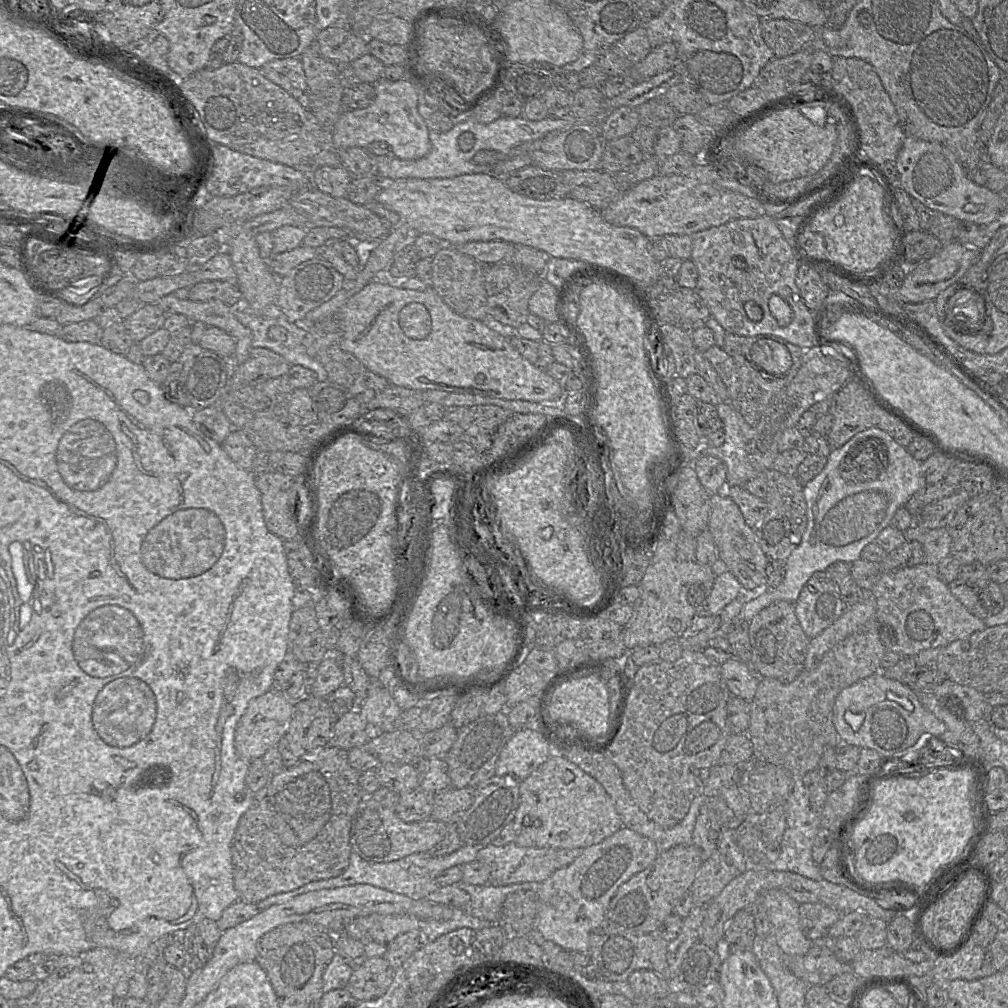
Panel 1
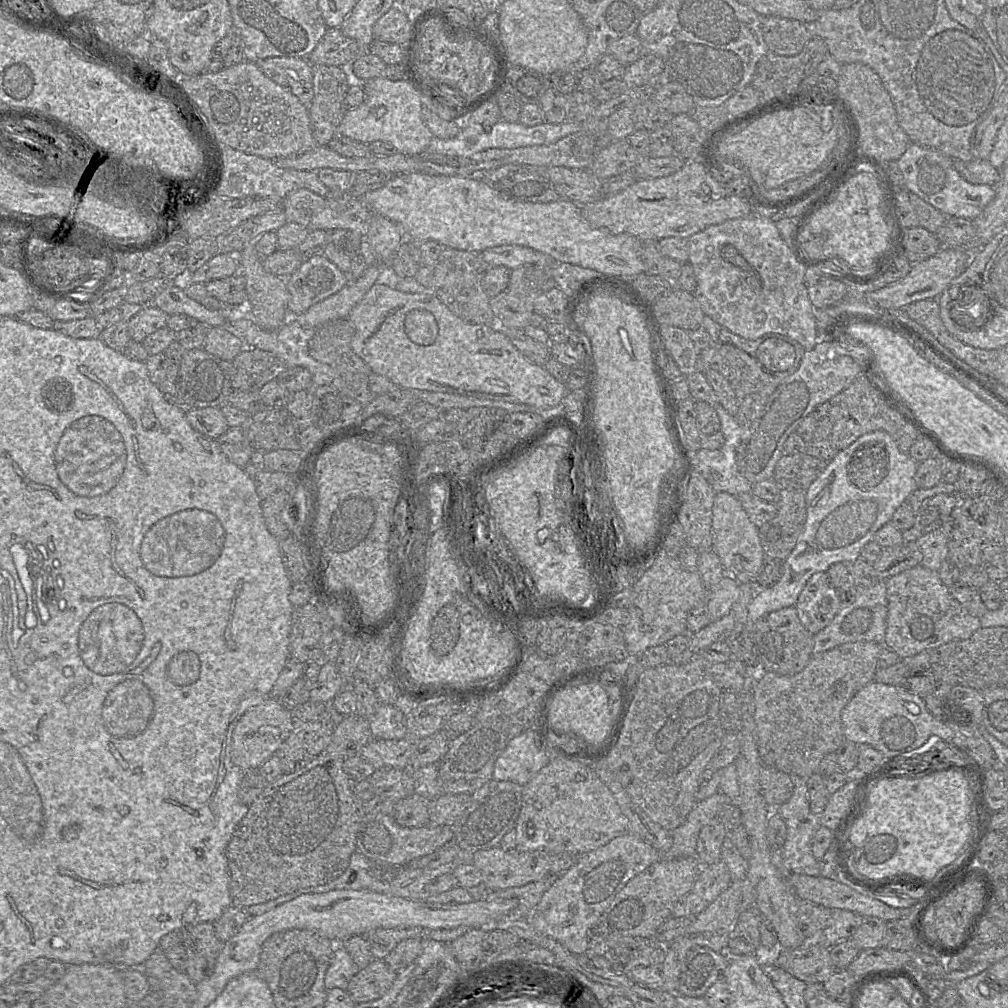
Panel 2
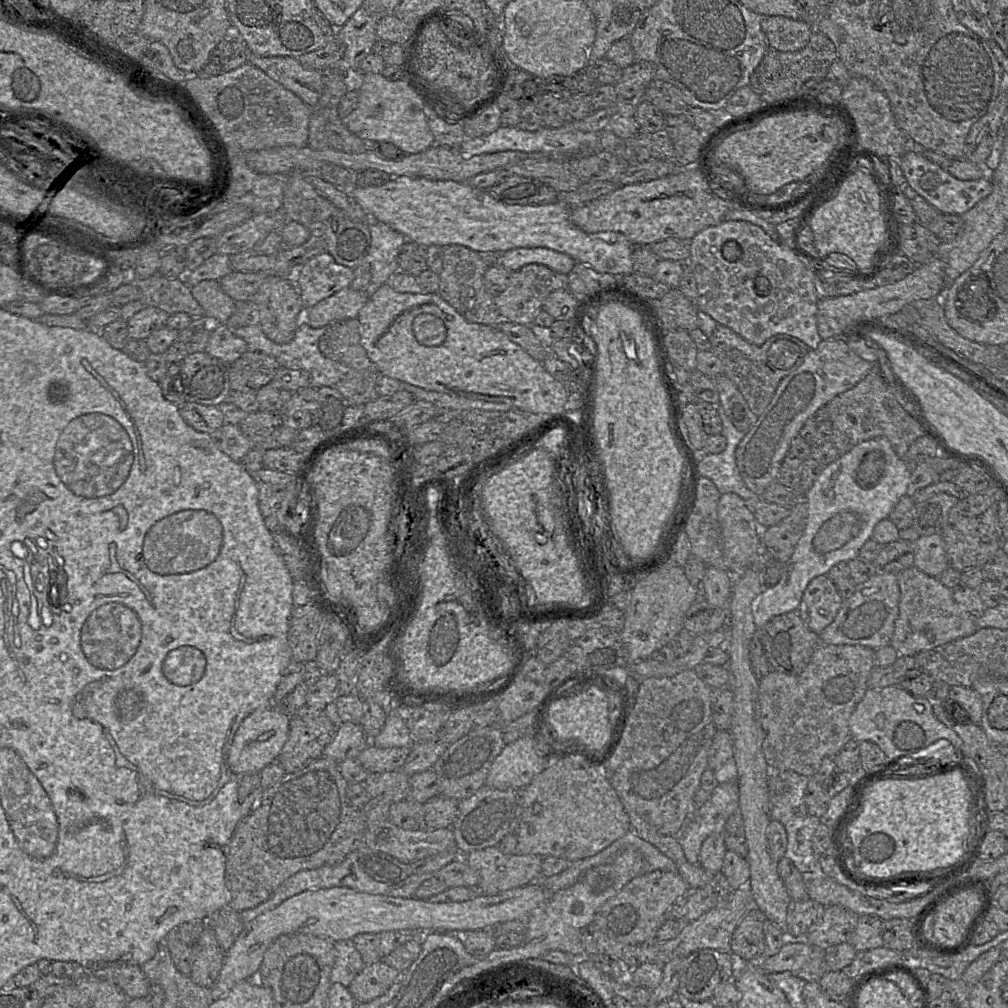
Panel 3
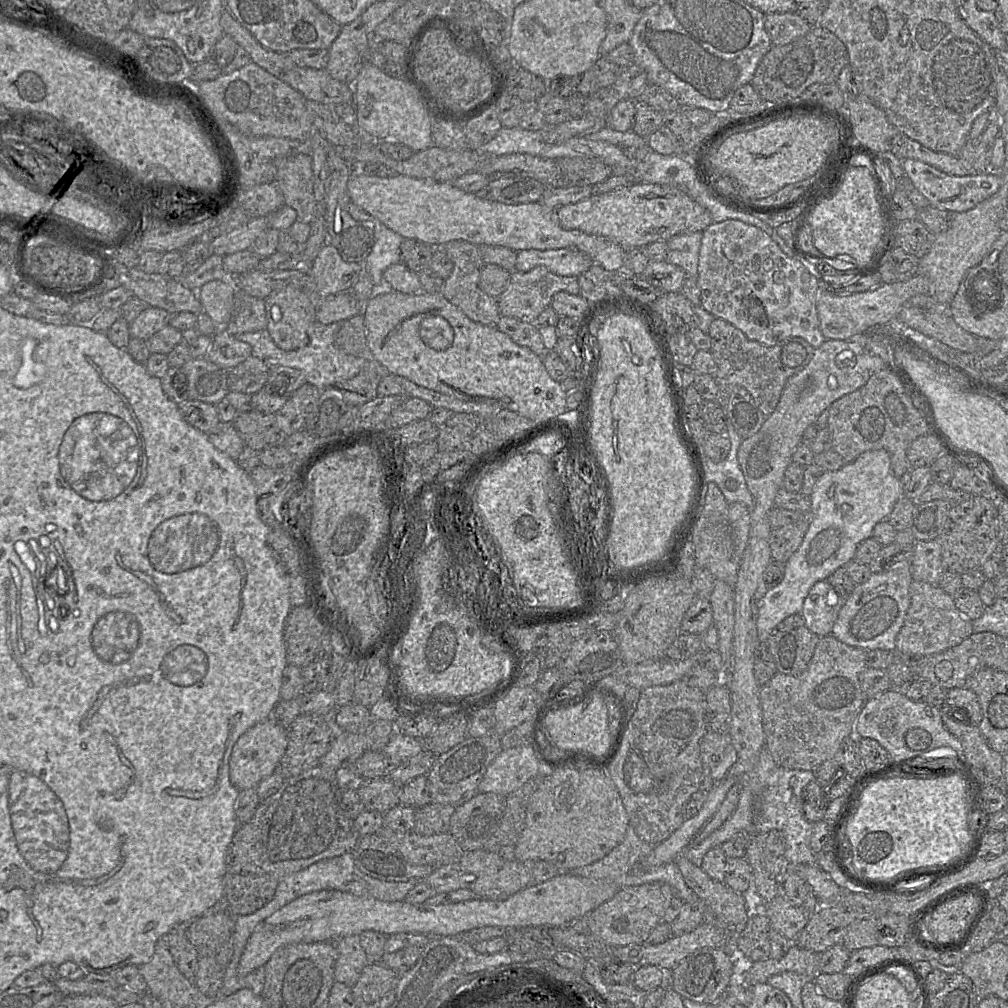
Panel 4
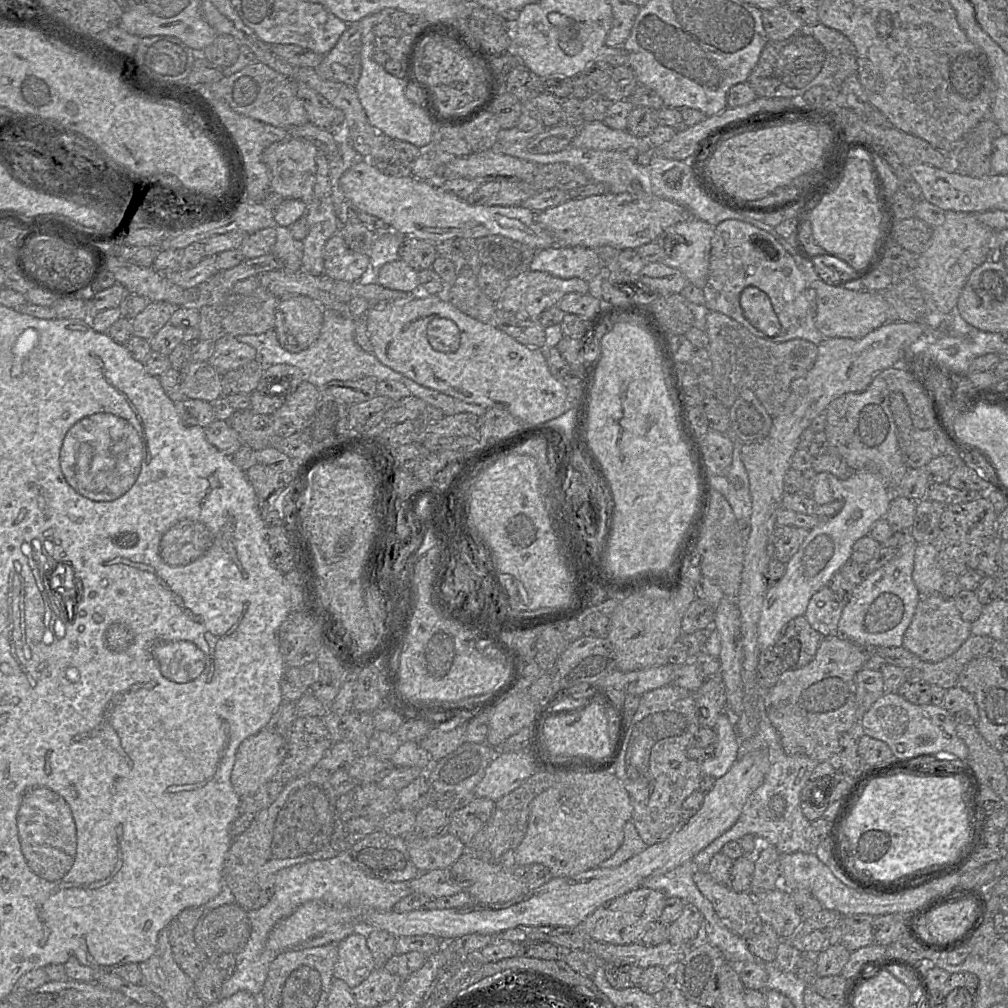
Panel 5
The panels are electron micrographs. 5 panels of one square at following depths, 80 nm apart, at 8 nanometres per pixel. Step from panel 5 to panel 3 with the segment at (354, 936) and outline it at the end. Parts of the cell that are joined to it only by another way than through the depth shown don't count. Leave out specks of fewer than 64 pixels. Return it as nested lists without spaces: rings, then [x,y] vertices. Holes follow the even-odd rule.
[[[352,939],[334,942],[336,959],[331,971],[331,983],[340,983],[349,987],[354,977],[364,968],[365,964]]]

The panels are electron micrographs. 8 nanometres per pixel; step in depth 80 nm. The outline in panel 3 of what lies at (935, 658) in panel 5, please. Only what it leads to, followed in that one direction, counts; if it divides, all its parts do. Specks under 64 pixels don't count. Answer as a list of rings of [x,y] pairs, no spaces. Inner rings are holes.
[[[912,566],[897,575],[900,590],[899,613],[894,623],[890,646],[899,656],[916,654],[972,635],[978,629],[976,621],[952,597],[952,589]]]

